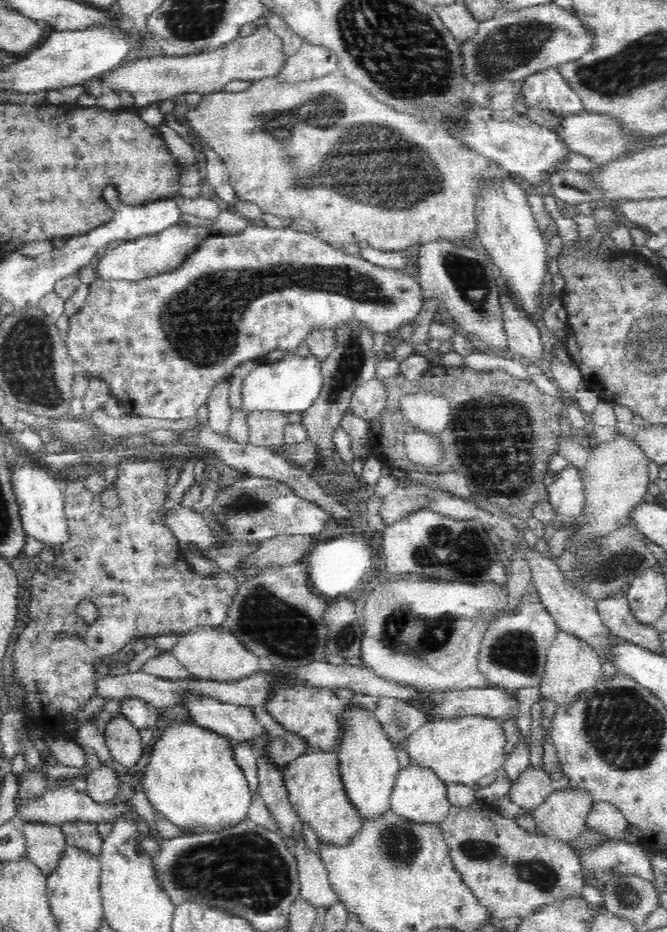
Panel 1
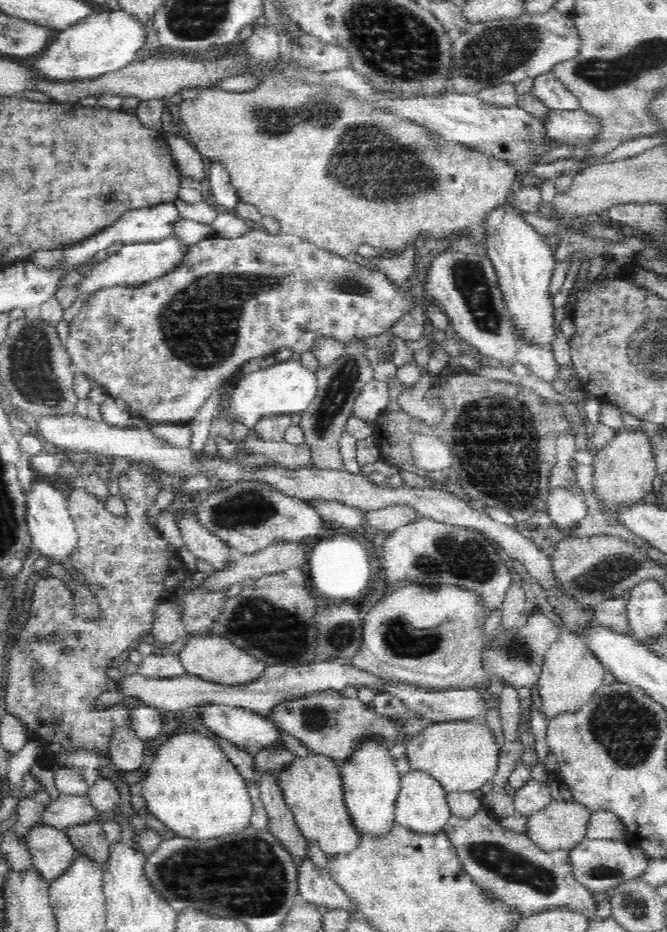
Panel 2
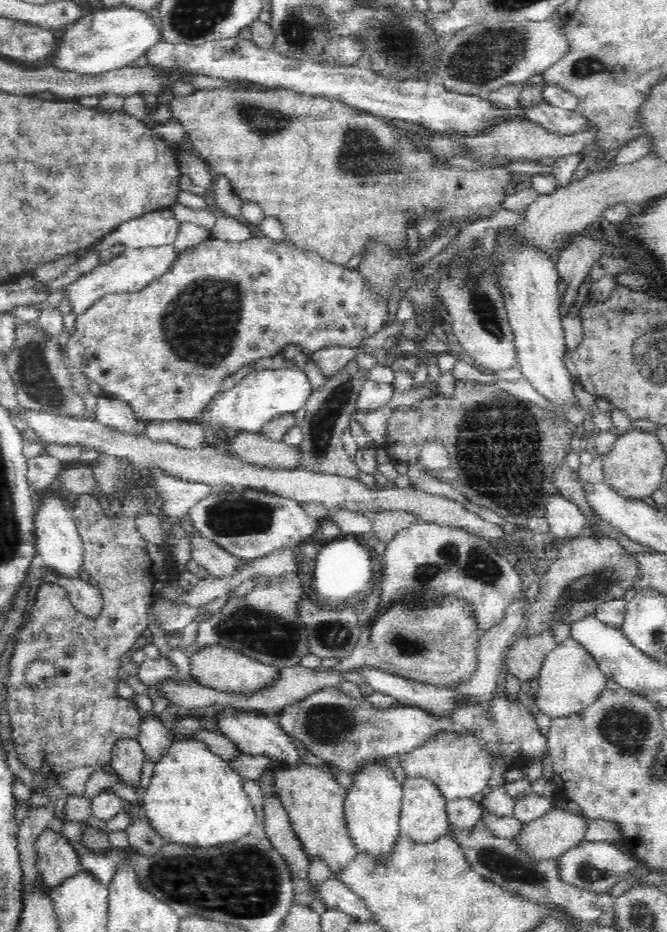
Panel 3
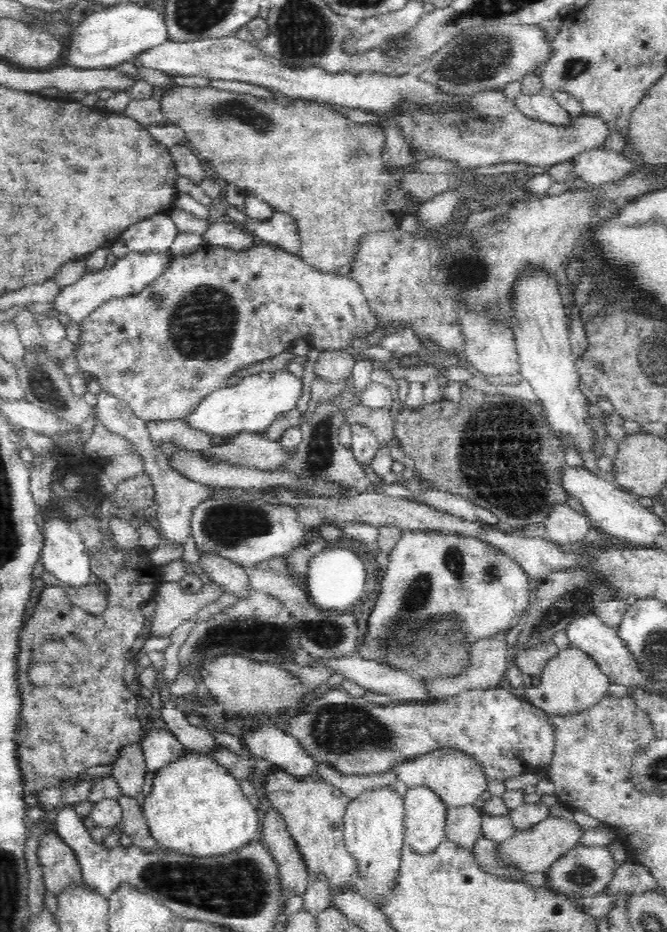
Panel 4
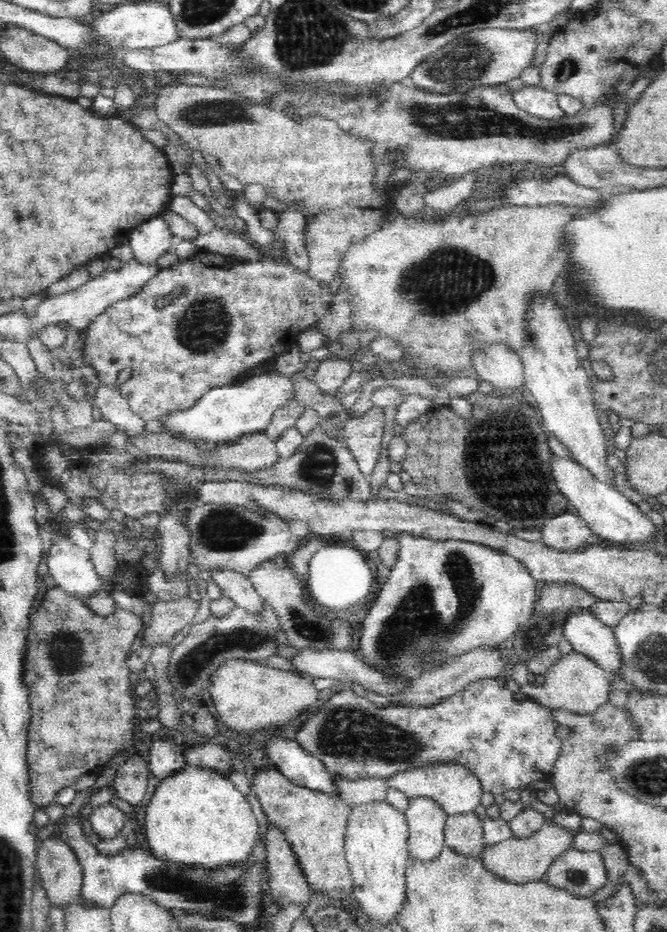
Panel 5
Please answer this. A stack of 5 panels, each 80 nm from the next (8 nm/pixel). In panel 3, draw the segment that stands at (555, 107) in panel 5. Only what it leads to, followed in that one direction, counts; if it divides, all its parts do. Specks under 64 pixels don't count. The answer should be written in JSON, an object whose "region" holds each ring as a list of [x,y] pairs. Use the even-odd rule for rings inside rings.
{"region":[[[546,101],[540,105],[524,108],[527,118],[537,123],[542,129],[558,136],[573,136],[589,130],[589,119],[580,110],[555,108]]]}

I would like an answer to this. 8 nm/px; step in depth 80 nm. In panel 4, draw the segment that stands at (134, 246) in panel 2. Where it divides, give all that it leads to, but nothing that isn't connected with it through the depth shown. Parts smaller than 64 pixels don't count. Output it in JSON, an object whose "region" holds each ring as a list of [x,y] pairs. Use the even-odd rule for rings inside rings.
{"region":[[[169,250],[129,251],[124,258],[117,259],[113,266],[105,266],[93,273],[86,272],[76,282],[62,287],[52,303],[52,313],[66,313],[70,320],[79,324],[106,299],[138,294],[144,287],[158,280],[168,269],[173,257]]]}

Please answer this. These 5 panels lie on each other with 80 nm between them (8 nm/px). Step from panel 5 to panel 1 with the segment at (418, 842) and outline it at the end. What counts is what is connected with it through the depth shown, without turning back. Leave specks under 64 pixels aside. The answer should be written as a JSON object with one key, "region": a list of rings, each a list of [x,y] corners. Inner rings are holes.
{"region":[[[410,764],[408,768],[397,772],[389,801],[394,812],[404,818],[436,824],[448,814],[451,805],[447,795],[447,784],[438,777],[434,769],[418,764]]]}

